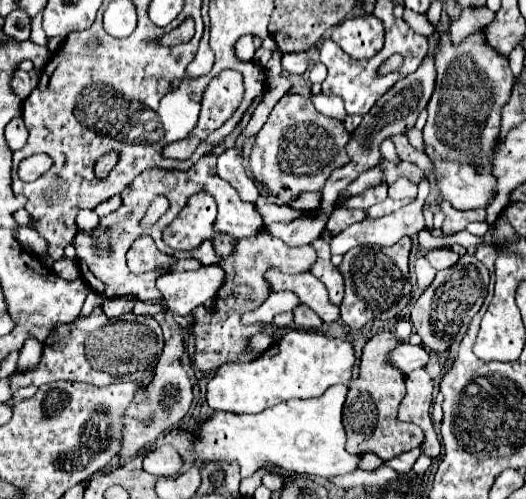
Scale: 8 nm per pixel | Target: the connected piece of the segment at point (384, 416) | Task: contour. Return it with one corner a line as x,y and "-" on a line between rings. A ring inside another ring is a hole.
379,332
363,348
359,378
349,382
349,394
347,394
345,408
343,408
343,426
345,426
345,432
347,432
347,452
353,452
353,454
373,452
373,454
379,456
381,446
399,446
401,452
407,452
411,448
417,448
423,442
423,430
419,426
415,426
411,422
399,422
397,420
397,408
399,408
399,404
401,404
401,400
405,398
407,392
405,392
405,376
399,368
393,368
389,364
389,354
399,344
401,342
391,332

